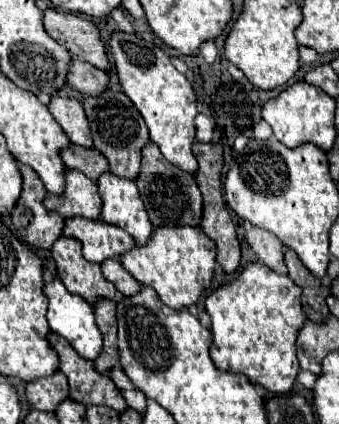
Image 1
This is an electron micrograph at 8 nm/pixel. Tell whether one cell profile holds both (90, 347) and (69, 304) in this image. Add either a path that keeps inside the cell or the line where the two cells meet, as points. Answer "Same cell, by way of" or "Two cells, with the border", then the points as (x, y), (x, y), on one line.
Same cell, by way of (85, 335), (78, 330)

